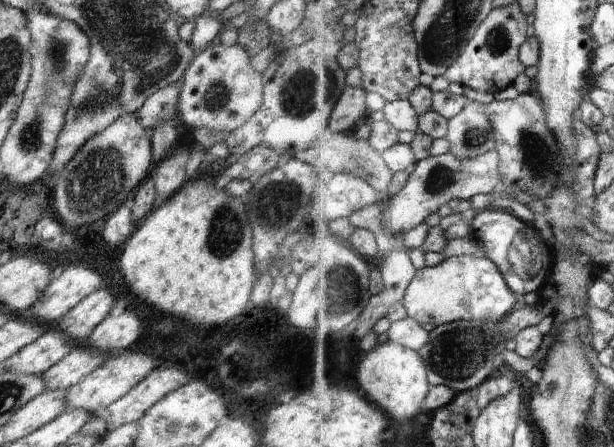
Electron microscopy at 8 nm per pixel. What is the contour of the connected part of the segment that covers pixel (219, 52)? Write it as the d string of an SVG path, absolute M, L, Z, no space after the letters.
M219 40L214 41L196 54L181 82L177 114L181 126L189 131L235 131L256 114L263 101L262 75L250 65L249 54L238 44L227 47Z

